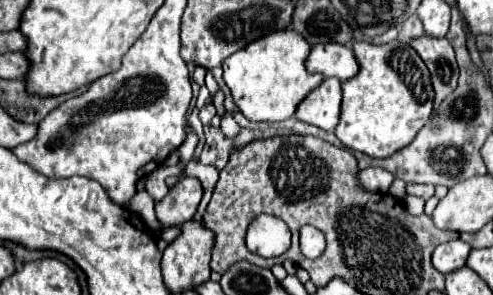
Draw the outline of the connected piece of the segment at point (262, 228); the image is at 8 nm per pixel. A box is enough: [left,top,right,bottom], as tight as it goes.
[247,214,291,258]

